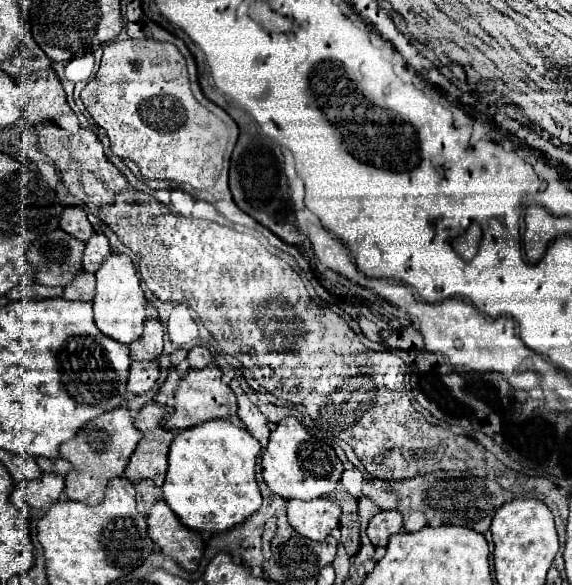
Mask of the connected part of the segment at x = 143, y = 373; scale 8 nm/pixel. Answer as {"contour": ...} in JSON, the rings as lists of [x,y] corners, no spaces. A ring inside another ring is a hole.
{"contour":[[[139,361],[129,369],[127,391],[133,395],[141,395],[149,391],[159,379],[159,363],[157,361]]]}

